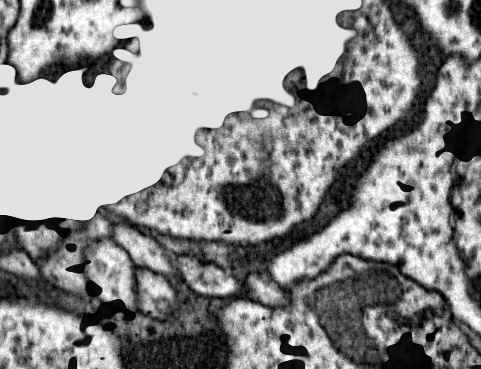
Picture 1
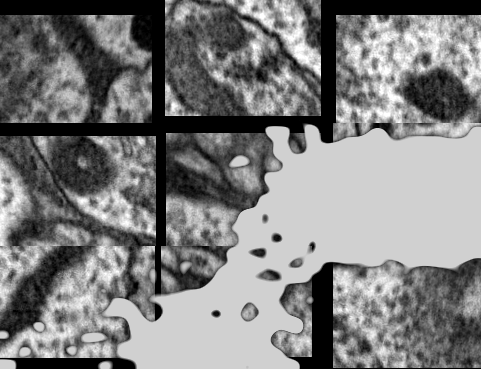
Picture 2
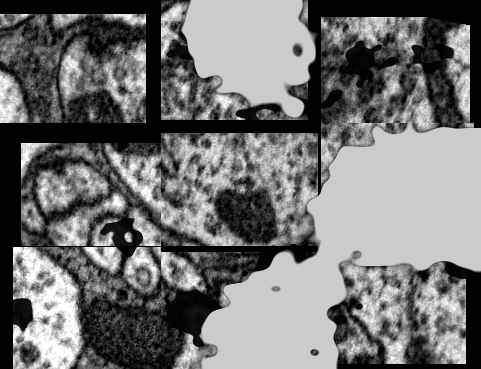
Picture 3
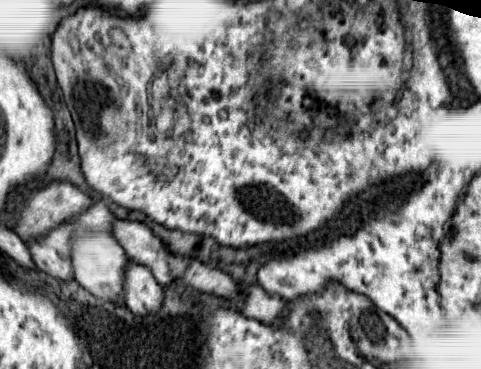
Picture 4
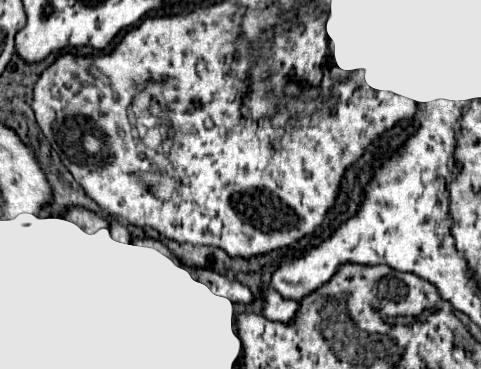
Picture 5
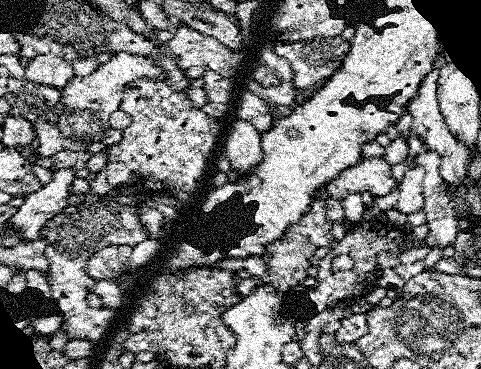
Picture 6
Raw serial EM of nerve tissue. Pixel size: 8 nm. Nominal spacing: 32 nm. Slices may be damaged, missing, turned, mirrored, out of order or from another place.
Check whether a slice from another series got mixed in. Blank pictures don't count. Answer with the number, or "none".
6

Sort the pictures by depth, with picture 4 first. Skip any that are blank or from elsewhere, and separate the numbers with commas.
4, 5, 2, 3, 1

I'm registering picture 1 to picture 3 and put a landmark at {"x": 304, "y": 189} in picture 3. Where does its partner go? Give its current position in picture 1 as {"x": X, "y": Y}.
{"x": 302, "y": 159}

